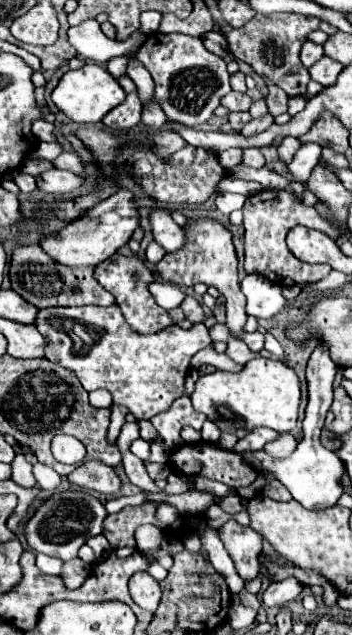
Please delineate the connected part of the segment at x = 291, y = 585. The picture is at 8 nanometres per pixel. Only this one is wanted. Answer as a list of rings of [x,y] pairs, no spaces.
[[[288,577],[284,581],[278,581],[278,583],[272,583],[264,593],[262,593],[262,605],[266,607],[284,607],[286,603],[298,599],[298,595],[304,591],[304,585],[294,579],[294,577]]]

